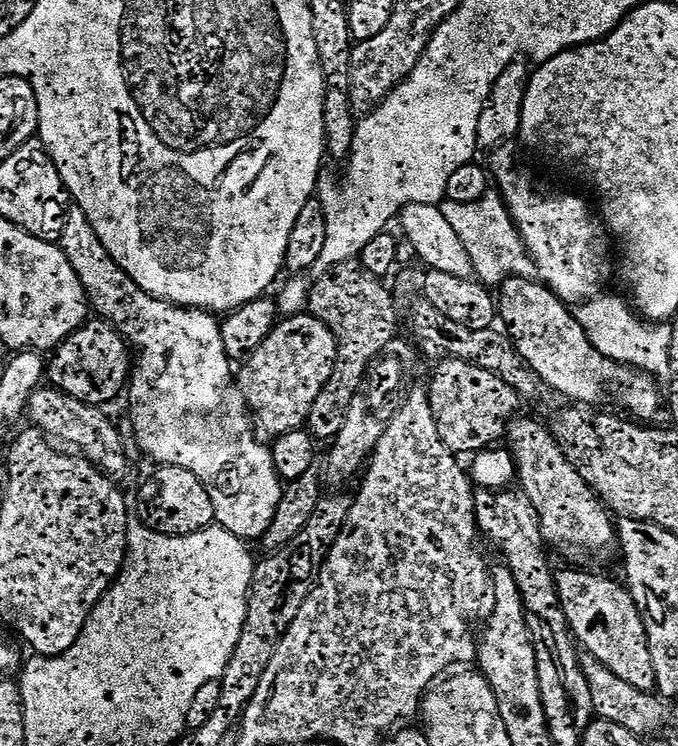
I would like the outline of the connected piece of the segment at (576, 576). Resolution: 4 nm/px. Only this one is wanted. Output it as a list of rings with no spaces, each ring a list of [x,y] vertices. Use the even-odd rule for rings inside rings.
[[[592,572],[555,573],[557,596],[565,611],[572,635],[589,656],[598,658],[622,682],[630,682],[638,690],[651,693],[656,686],[654,662],[650,658],[648,635],[632,593],[623,583],[615,584]]]

